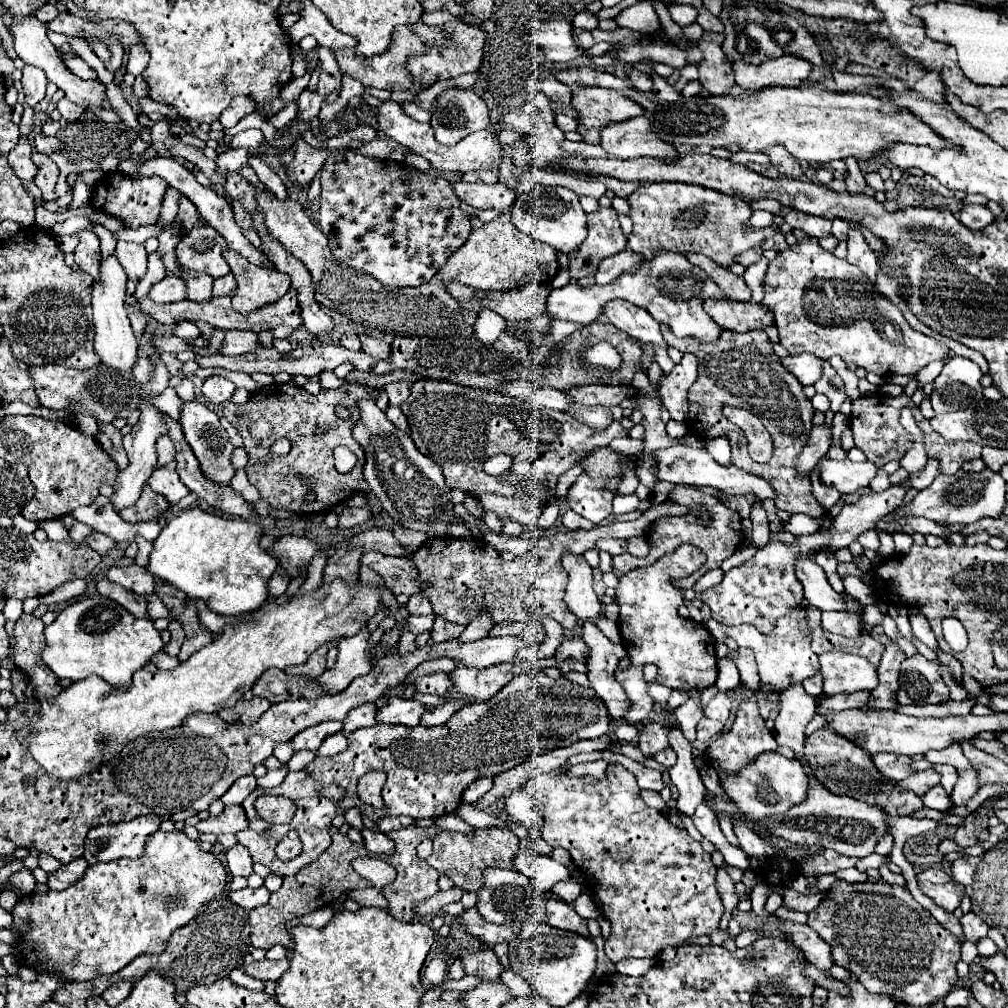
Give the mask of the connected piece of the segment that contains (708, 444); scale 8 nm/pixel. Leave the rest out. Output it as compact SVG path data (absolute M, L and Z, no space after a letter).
M715 437L715 439L705 439L705 449L711 453L711 457L719 465L731 465L731 447L727 437Z

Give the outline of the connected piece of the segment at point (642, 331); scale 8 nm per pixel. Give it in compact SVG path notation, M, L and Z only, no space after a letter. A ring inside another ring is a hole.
M611 299L611 303L607 301L607 305L603 307L603 313L609 317L609 321L617 329L625 331L627 335L639 339L641 343L653 343L659 349L657 351L657 363L661 365L663 373L667 375L673 371L675 363L667 355L667 343L661 337L659 323L651 317L649 311L635 307L633 303L623 301L623 299Z

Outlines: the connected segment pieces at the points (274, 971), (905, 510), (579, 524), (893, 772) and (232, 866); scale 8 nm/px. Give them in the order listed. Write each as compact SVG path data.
M283 957L283 959L277 959L277 961L269 961L269 959L263 959L263 961L253 961L251 965L245 967L245 973L255 977L255 979L263 979L263 981L279 981L281 975L289 969L289 963L291 963L291 957Z
M983 469L979 473L973 471L957 471L957 475L937 475L931 487L919 491L911 503L903 503L893 513L889 513L889 523L901 517L925 517L937 523L973 523L981 517L999 517L1005 507L1005 481L999 473L991 469Z
M567 509L567 511L563 513L561 523L563 523L565 529L593 529L593 527L595 527L591 521L583 519L581 515L577 515L577 513L571 511L571 509Z
M883 753L883 755L873 755L873 763L877 767L877 771L887 777L887 779L905 779L907 775L911 775L909 763L911 757L901 757L901 755L893 755L893 753Z
M235 845L233 849L229 849L225 853L225 857L227 857L227 867L229 867L231 875L249 877L253 873L253 869L251 869L251 865L253 865L251 855L249 855L249 851L243 845Z

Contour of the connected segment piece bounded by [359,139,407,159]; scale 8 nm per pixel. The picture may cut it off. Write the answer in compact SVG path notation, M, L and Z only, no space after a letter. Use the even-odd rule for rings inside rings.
M375 139L373 143L367 143L365 147L361 147L359 153L367 155L367 157L379 157L379 159L385 159L385 157L389 157L389 153L391 153L393 149L403 149L403 151L407 153L407 149L401 147L401 145L399 145L397 141L393 141L393 139Z

